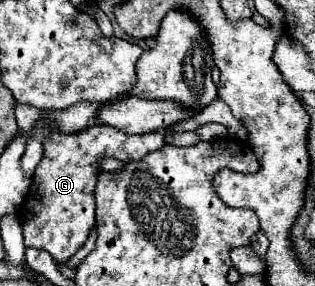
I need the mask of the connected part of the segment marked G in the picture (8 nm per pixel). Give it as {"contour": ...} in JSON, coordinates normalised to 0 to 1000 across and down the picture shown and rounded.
{"contour":[[[295,441],[276,469],[206,483],[206,469],[162,469],[137,490],[137,552],[111,587],[98,664],[67,720],[67,790],[79,860],[143,874],[175,916],[213,916],[276,839],[302,790],[302,643],[314,615],[308,566],[321,552],[378,552],[397,566],[448,559],[473,531],[517,510],[517,469],[410,476],[359,441]]]}

